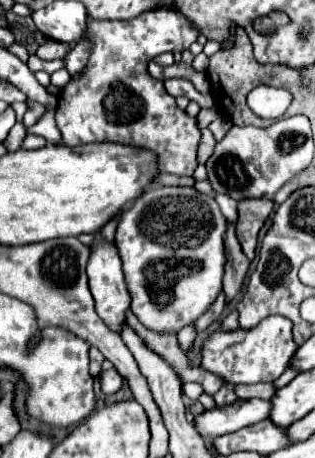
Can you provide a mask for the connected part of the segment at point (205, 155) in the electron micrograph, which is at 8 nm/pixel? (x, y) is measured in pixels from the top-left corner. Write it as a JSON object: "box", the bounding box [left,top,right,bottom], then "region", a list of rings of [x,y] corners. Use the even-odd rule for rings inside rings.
{"box":[197,128,217,164],"region":[[[205,128],[201,134],[203,134],[203,140],[201,140],[199,156],[197,156],[197,158],[199,158],[199,162],[201,162],[201,164],[205,164],[205,162],[209,160],[209,154],[213,154],[217,140],[215,140],[215,136],[211,134],[211,130],[209,130],[209,128]]]}

